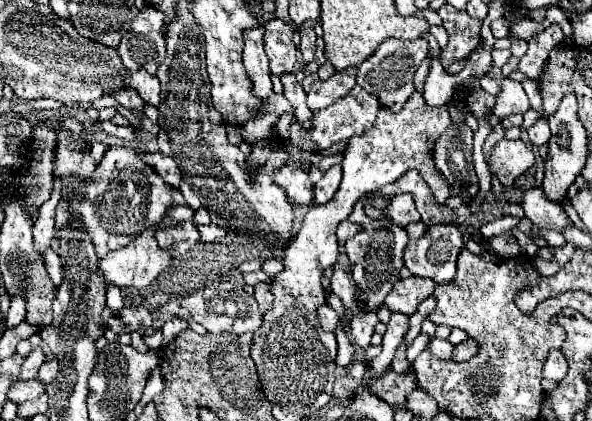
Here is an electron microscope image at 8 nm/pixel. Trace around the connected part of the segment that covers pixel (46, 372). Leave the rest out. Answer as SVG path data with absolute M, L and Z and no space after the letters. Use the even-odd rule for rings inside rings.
M54 358L54 360L46 360L46 362L42 364L42 368L38 370L36 380L38 380L40 384L48 386L48 384L56 378L56 374L58 374L58 360L56 360L56 358Z

